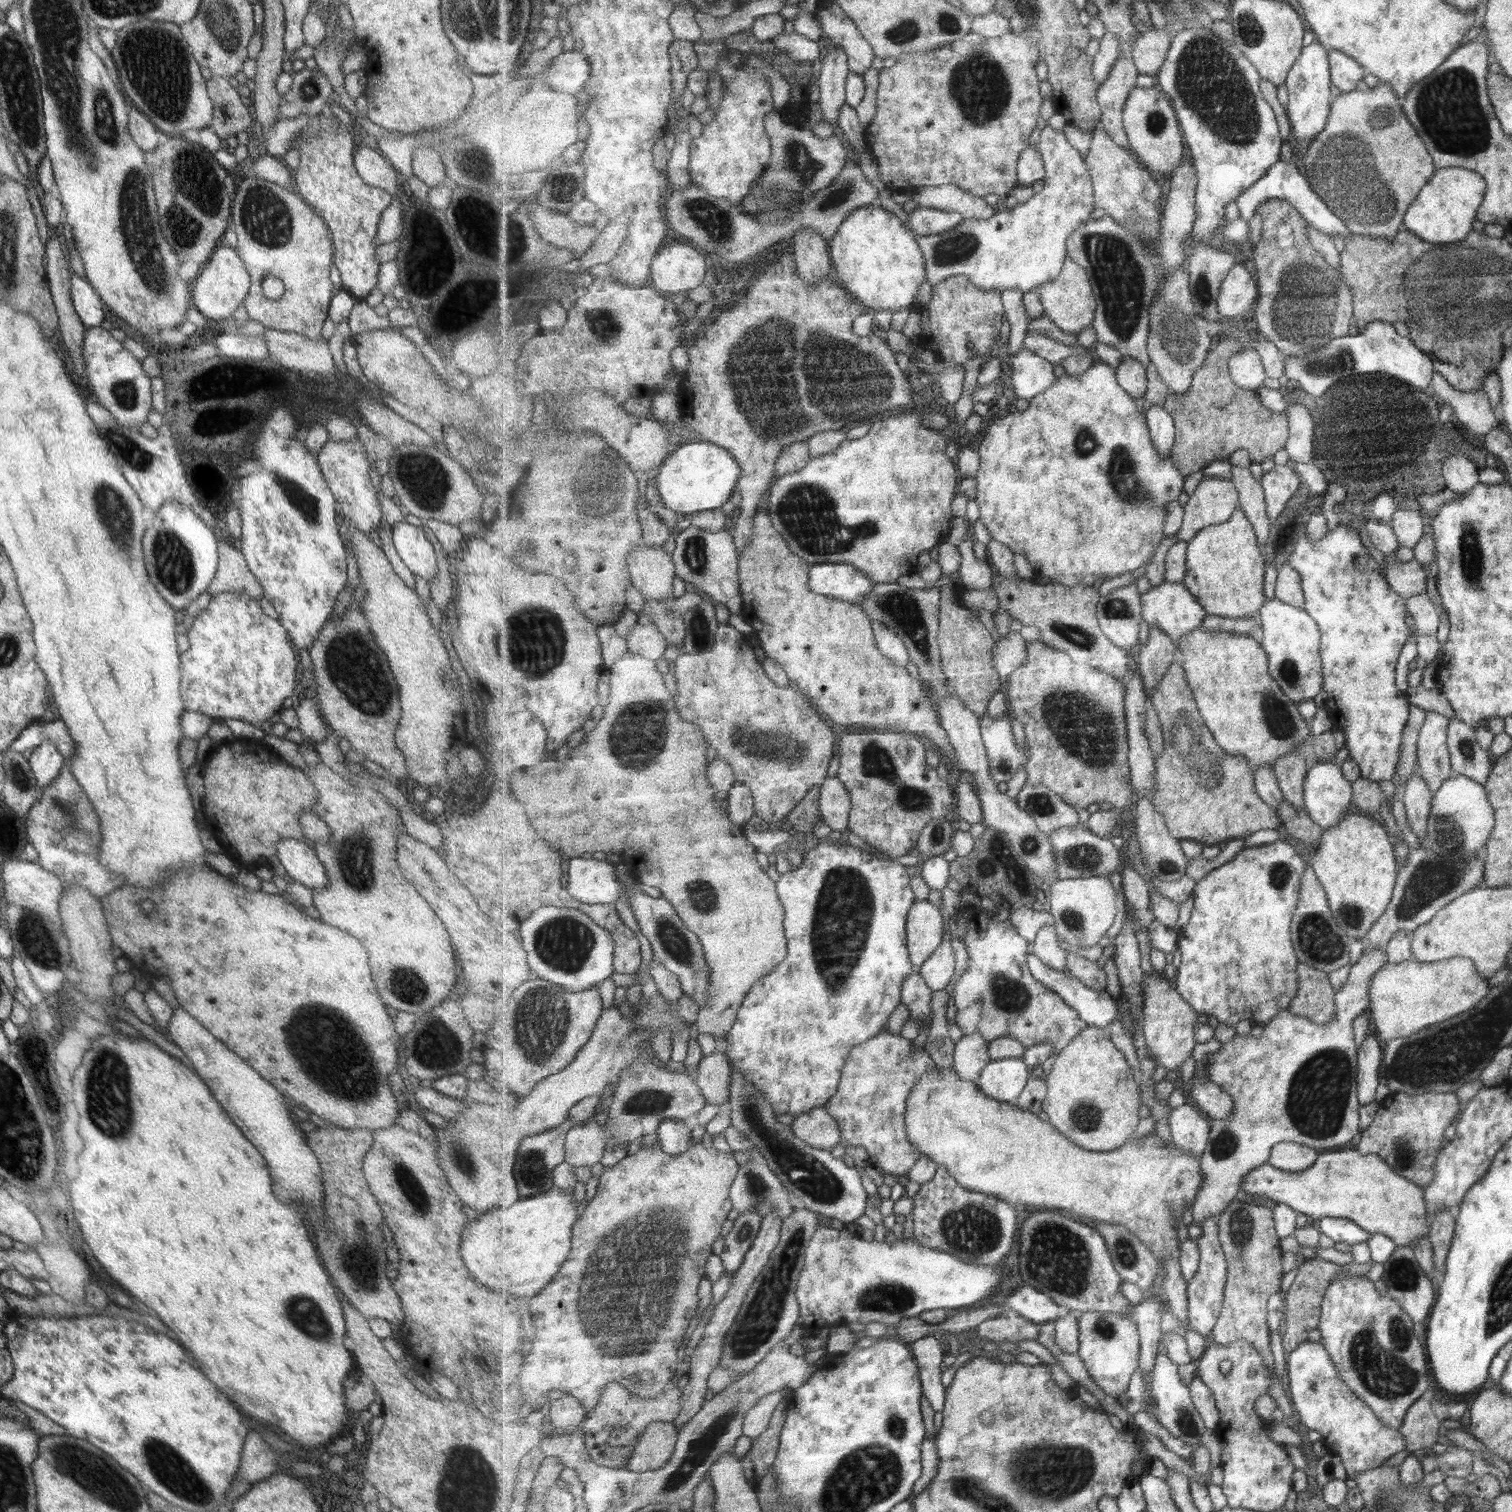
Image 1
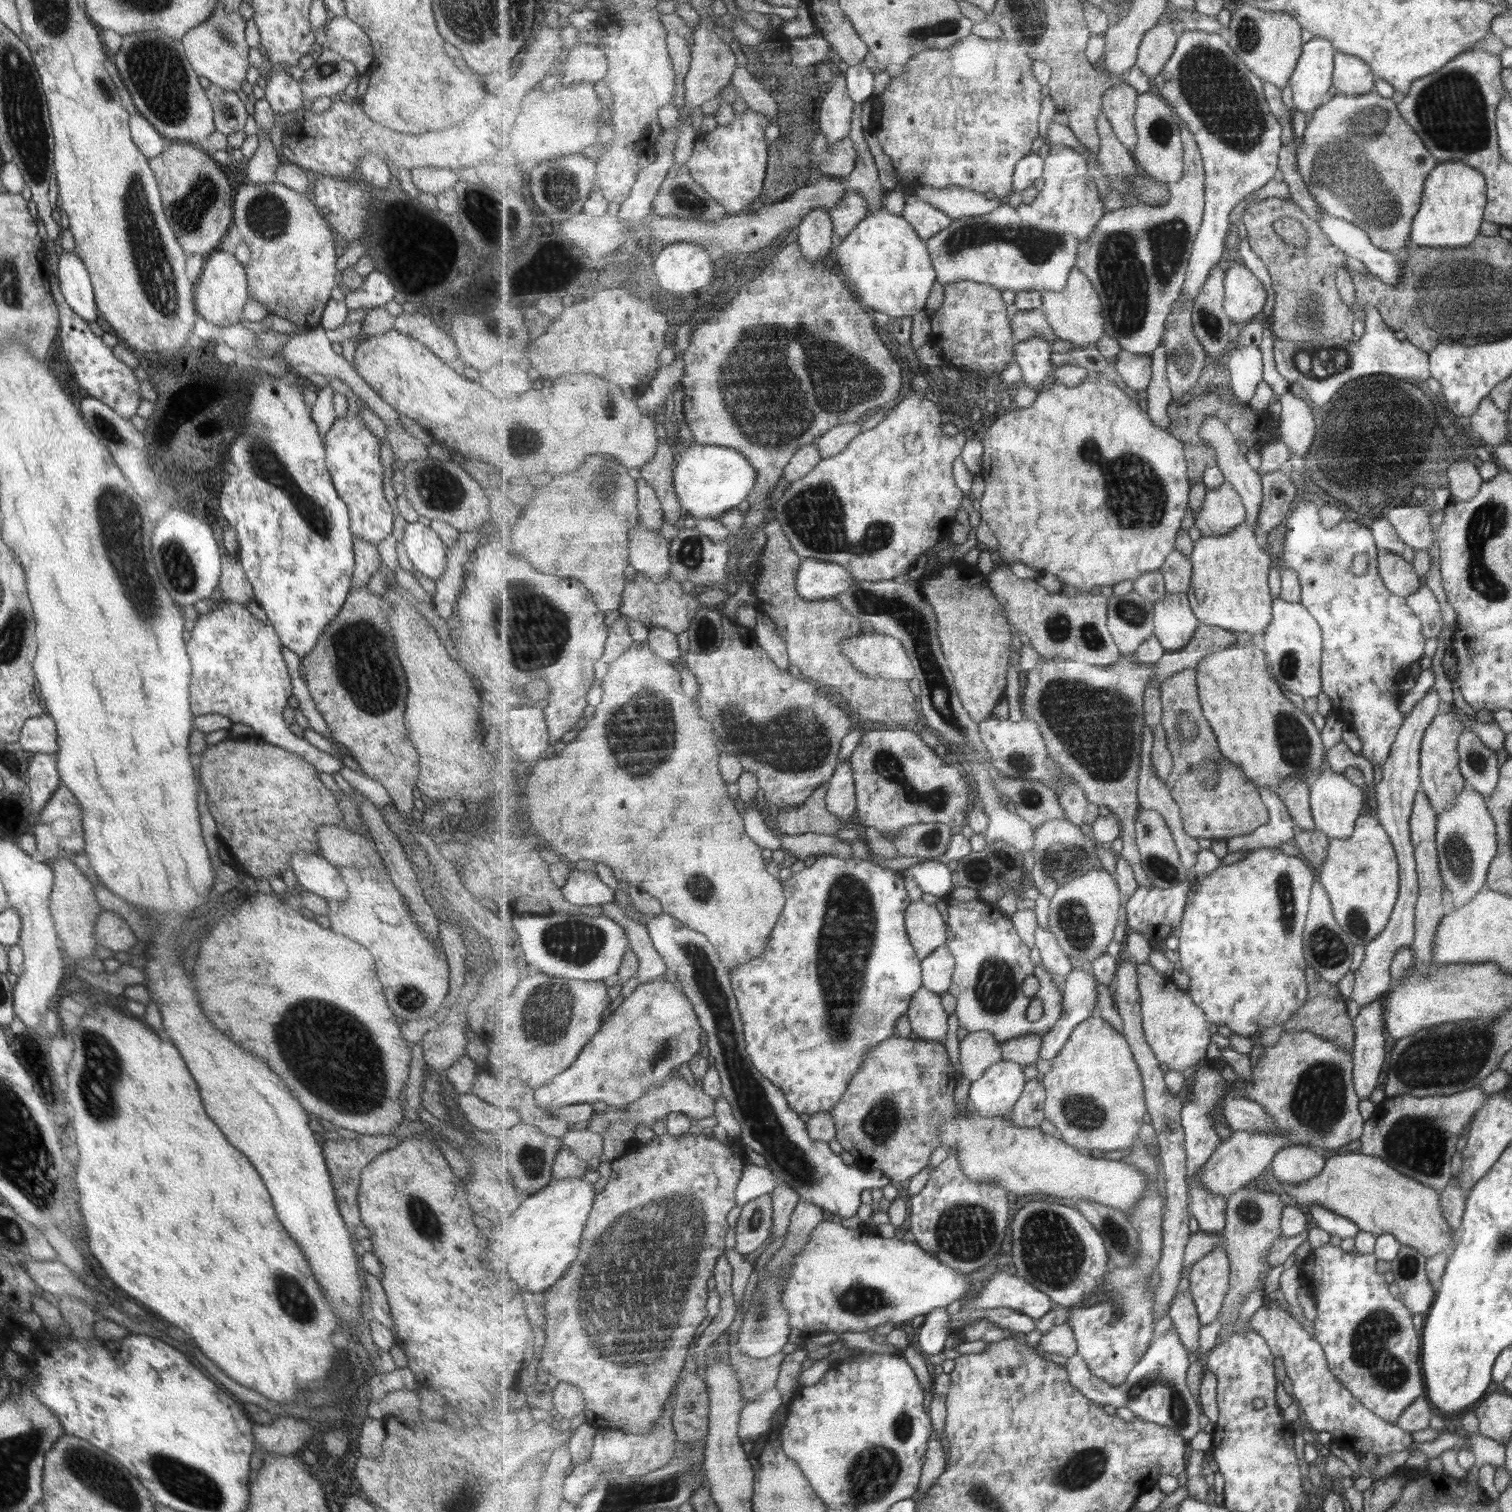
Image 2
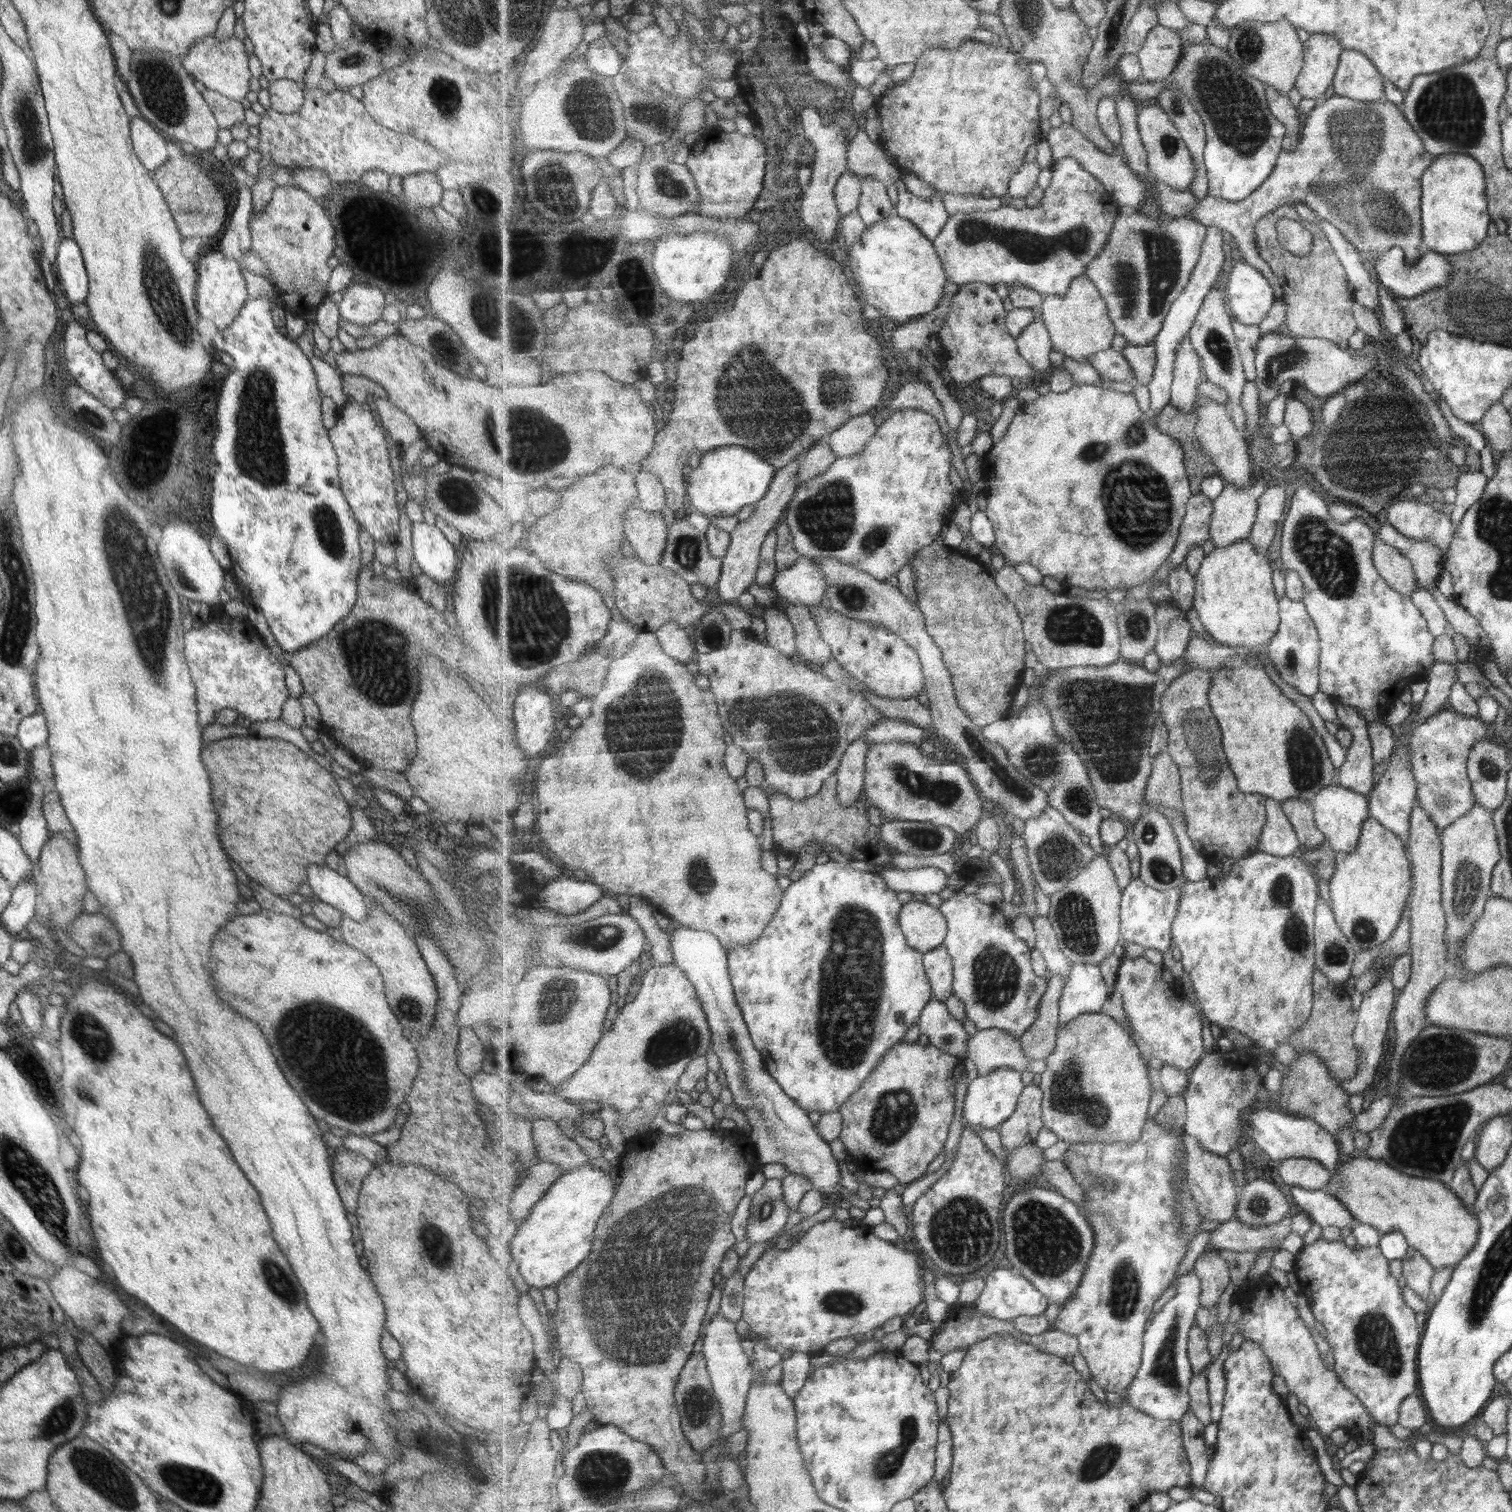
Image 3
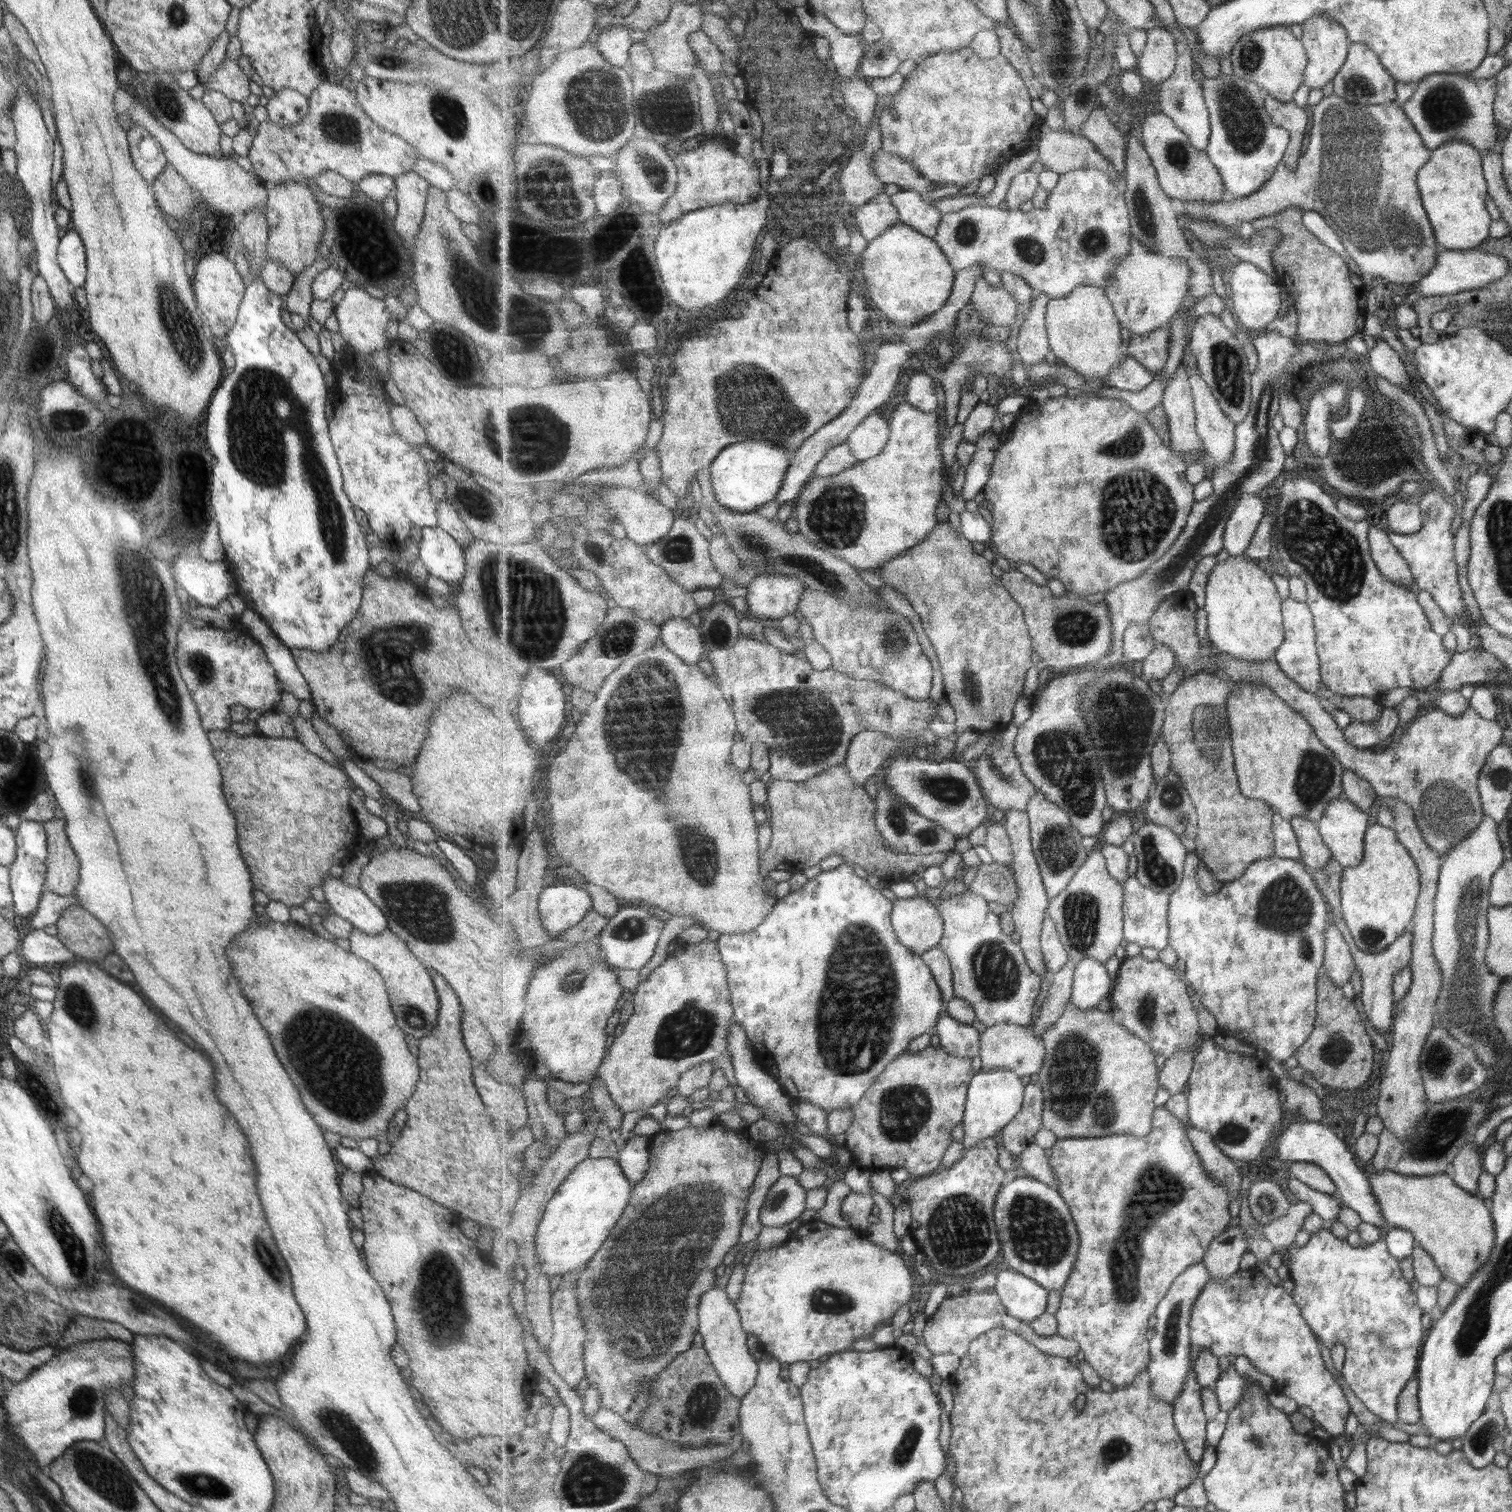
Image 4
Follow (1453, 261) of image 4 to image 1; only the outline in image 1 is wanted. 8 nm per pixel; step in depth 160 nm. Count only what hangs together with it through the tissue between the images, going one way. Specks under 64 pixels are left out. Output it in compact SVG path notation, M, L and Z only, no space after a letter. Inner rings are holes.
M1281 160L1277 164L1273 165L1259 182L1256 182L1248 188L1237 200L1239 204L1239 217L1243 218L1245 221L1251 221L1254 219L1256 210L1269 199L1280 198L1289 201L1293 208L1300 213L1300 216L1308 222L1315 231L1319 231L1327 236L1339 236L1342 240L1346 240L1350 233L1347 228L1341 224L1341 220L1337 216L1333 216L1325 204L1321 202L1321 199L1309 188L1307 184L1307 179L1302 175L1299 168L1297 168L1293 163L1285 163Z

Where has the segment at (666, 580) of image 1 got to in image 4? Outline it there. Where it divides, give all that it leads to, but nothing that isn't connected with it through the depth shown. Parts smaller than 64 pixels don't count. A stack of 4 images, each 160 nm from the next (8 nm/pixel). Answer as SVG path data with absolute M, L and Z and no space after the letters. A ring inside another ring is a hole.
M627 487L603 489L602 500L616 512L617 520L626 528L628 537L643 548L650 544L655 544L666 534L669 534L669 530L672 529L673 520L675 520L673 509L660 504L657 498L647 493L644 489Z

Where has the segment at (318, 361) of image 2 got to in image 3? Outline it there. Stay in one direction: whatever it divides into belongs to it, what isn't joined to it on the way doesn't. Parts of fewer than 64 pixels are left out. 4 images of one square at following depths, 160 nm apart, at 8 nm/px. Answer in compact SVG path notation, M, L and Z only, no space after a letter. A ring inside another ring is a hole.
M373 395L369 396L374 398L373 408L380 422L401 451L421 437L415 423L402 410L388 400L376 398Z

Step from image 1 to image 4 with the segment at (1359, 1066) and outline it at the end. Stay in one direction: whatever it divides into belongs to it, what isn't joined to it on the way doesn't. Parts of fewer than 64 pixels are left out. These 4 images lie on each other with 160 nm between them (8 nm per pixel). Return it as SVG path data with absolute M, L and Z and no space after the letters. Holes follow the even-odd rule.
M1333 915L1333 924L1341 933L1343 941L1347 944L1349 948L1349 955L1354 962L1354 970L1359 973L1362 991L1357 995L1359 997L1358 1008L1364 1018L1368 1020L1371 1026L1374 1028L1377 1034L1382 1035L1387 1029L1392 1025L1391 1008L1393 1008L1394 998L1391 993L1391 982L1393 975L1405 966L1408 966L1409 959L1411 956L1411 931L1409 928L1403 931L1385 950L1377 953L1366 953L1361 952L1355 946L1351 934L1342 918L1337 918Z

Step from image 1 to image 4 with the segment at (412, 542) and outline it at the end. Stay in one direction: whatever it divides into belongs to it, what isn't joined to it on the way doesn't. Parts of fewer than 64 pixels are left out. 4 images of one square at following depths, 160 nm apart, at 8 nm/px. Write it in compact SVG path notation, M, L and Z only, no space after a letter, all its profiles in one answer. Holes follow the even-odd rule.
M438 526L421 528L418 559L430 576L458 584L463 579L464 555L461 545Z

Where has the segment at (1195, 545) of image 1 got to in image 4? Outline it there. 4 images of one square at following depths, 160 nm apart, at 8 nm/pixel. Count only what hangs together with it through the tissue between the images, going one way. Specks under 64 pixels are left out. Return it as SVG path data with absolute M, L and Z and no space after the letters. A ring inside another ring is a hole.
M1230 555L1224 561L1217 562L1207 583L1205 602L1209 637L1217 650L1249 662L1275 658L1277 649L1285 641L1284 600L1265 564L1246 555Z

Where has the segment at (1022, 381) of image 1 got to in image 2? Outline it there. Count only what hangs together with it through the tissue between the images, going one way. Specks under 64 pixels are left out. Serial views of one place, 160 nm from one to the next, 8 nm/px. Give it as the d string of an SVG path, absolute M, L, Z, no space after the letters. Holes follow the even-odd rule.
M1035 337L1018 341L1015 346L1016 361L1022 368L1023 380L1029 388L1041 392L1045 380L1054 375L1051 342L1047 337Z

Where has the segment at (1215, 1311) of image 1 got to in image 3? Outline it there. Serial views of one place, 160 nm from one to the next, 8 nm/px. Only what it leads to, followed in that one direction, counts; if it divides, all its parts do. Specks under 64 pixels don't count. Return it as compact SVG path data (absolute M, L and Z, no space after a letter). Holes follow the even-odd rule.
M1185 1132L1183 1134L1186 1146L1186 1178L1191 1196L1196 1200L1199 1212L1207 1219L1219 1221L1220 1224L1236 1217L1239 1189L1232 1176L1232 1168L1225 1156L1205 1150L1201 1142ZM1214 1246L1206 1248L1196 1258L1192 1270L1201 1281L1201 1307L1213 1308L1221 1300L1219 1296L1232 1282L1228 1262Z

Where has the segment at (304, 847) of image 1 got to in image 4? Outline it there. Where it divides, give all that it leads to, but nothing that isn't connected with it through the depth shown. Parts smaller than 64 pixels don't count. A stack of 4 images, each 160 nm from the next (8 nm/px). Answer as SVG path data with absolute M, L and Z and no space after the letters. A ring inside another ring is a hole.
M329 874L321 888L330 912L347 920L357 930L375 936L388 928L385 915L359 887L347 885L341 877Z

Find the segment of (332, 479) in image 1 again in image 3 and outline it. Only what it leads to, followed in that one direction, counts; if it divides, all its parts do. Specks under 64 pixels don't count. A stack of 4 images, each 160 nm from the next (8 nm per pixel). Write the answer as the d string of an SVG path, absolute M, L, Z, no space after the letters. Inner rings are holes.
M347 403L339 410L333 428L328 430L328 439L338 460L339 488L355 520L375 541L394 545L401 511L395 502L393 472L385 433L384 426L375 420L367 403Z

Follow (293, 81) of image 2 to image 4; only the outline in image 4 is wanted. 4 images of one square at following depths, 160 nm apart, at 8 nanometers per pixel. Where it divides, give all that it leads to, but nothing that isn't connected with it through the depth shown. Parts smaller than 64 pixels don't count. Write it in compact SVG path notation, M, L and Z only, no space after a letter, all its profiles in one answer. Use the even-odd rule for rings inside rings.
M292 89L274 91L265 106L267 115L273 125L285 128L299 123L308 110L308 100Z

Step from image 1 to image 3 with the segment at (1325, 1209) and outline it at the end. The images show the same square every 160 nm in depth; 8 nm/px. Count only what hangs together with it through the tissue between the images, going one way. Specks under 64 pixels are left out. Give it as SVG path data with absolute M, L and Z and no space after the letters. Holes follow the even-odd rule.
M1355 1156L1337 1167L1328 1184L1333 1197L1346 1206L1355 1220L1372 1226L1381 1235L1395 1230L1400 1232L1408 1246L1420 1252L1434 1271L1442 1266L1453 1268L1476 1243L1478 1224L1475 1215L1461 1204L1446 1184L1437 1180L1409 1176L1391 1168L1382 1160Z

